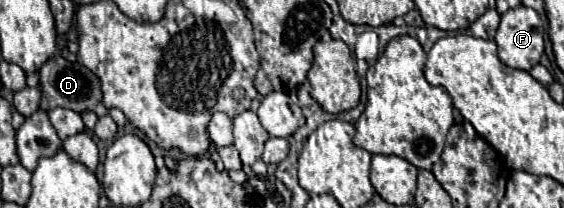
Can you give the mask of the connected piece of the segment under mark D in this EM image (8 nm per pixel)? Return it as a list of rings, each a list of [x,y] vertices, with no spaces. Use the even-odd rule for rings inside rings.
[[[61,55],[51,57],[39,69],[39,87],[41,87],[39,109],[47,111],[47,113],[55,107],[65,107],[65,109],[71,109],[77,113],[85,113],[85,111],[93,111],[97,107],[97,103],[101,103],[101,99],[103,99],[103,91],[101,91],[101,83],[97,79],[97,75],[93,75],[87,67],[83,67],[79,63],[69,63]]]

